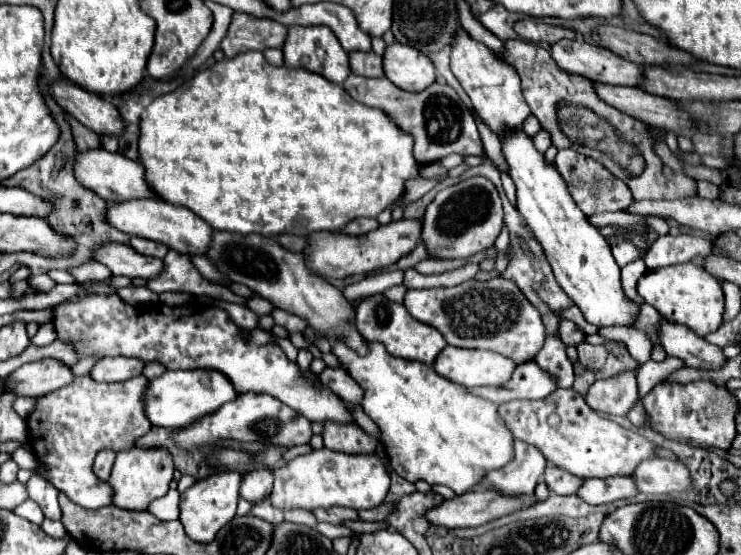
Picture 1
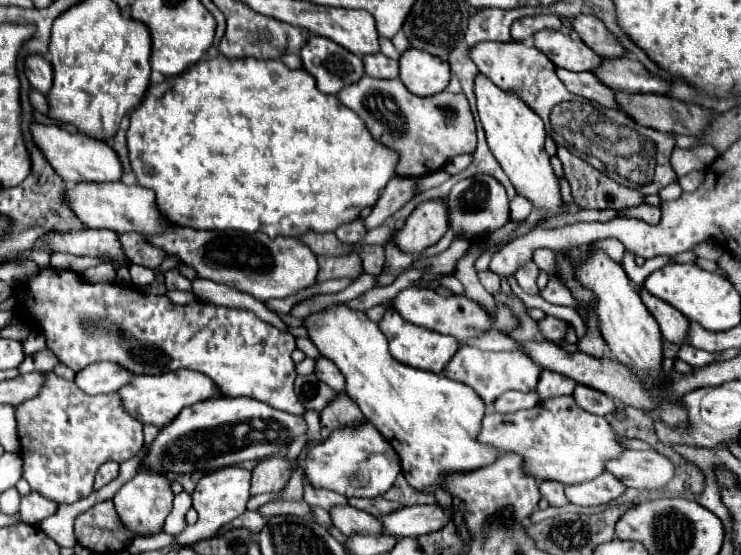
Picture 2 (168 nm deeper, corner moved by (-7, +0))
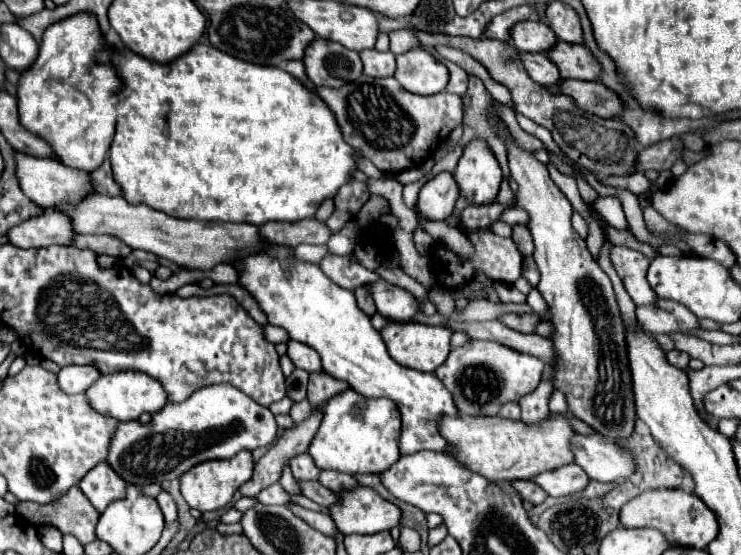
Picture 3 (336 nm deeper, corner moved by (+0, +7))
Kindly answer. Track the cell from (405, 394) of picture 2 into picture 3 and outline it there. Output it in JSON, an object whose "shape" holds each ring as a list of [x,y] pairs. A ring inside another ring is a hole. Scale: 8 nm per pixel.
{"shape":[[[259,254],[245,258],[243,270],[239,272],[239,286],[255,296],[267,314],[269,324],[285,328],[291,340],[315,348],[327,374],[345,380],[365,398],[391,398],[397,404],[401,412],[401,456],[421,450],[445,452],[449,448],[449,442],[439,434],[437,424],[441,416],[459,416],[451,392],[435,374],[405,368],[389,356],[379,330],[375,330],[369,316],[357,308],[351,290],[331,282],[315,264],[299,262],[295,258],[291,262],[291,276],[285,276],[277,258]]]}

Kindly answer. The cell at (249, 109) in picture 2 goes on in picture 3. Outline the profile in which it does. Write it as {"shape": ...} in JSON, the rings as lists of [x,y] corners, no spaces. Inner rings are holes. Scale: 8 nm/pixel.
{"shape":[[[195,44],[187,54],[179,60],[161,66],[153,64],[127,48],[121,48],[111,58],[117,64],[119,76],[125,80],[124,95],[121,95],[119,114],[115,129],[115,138],[109,148],[109,160],[113,166],[113,176],[123,188],[123,196],[129,204],[147,204],[159,212],[177,218],[193,218],[193,220],[225,220],[225,222],[249,222],[255,226],[263,226],[265,222],[295,222],[303,218],[315,218],[321,202],[327,198],[335,198],[339,188],[345,182],[353,180],[353,174],[359,170],[359,160],[363,158],[357,148],[345,144],[341,136],[341,128],[337,128],[337,120],[333,112],[329,112],[327,104],[317,96],[315,90],[309,90],[299,78],[289,72],[273,66],[261,66],[253,62],[243,62],[233,58],[209,44]]]}

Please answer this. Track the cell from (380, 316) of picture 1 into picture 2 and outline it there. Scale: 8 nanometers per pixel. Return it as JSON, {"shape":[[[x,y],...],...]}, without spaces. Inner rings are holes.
{"shape":[[[390,309],[384,319],[380,321],[380,329],[386,335],[388,343],[390,343],[390,353],[396,361],[414,367],[414,369],[424,369],[424,371],[432,371],[432,373],[440,373],[444,369],[444,365],[454,357],[454,353],[460,349],[460,343],[456,341],[456,337],[452,335],[442,335],[442,333],[434,333],[422,327],[414,327],[412,323],[400,319],[400,315],[396,315],[394,309]]]}

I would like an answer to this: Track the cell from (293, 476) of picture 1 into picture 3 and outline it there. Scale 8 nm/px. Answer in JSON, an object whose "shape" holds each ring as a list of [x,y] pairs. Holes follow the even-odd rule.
{"shape":[[[345,390],[327,402],[321,426],[307,452],[321,470],[337,470],[351,476],[381,474],[401,456],[397,446],[399,426],[401,418],[393,400],[363,398],[353,390]]]}

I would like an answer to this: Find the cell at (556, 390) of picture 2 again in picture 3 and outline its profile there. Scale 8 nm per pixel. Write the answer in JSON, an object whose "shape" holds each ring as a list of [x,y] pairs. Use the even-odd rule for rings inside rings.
{"shape":[[[545,376],[539,386],[519,400],[521,420],[527,424],[541,422],[549,416],[549,398],[553,394],[553,384],[549,384],[549,376]]]}

